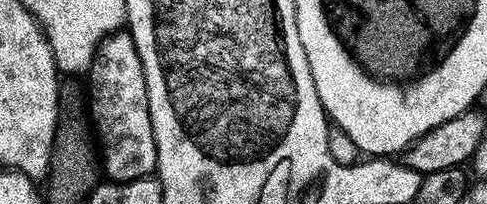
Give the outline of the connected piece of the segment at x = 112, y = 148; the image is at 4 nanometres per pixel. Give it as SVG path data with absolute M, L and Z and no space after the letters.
M126 29L107 35L95 49L89 71L89 117L101 155L101 170L112 182L146 178L156 169L157 144L149 116L149 96L137 44Z

